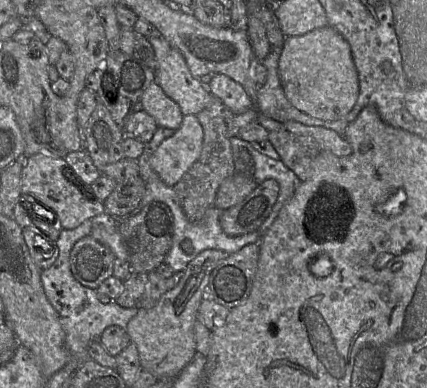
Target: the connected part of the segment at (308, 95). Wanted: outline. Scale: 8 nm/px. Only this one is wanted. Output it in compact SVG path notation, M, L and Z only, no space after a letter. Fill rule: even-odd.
M329 25L301 36L285 37L279 55L278 75L289 103L297 110L323 121L334 121L345 116L358 96L358 74L350 46Z

